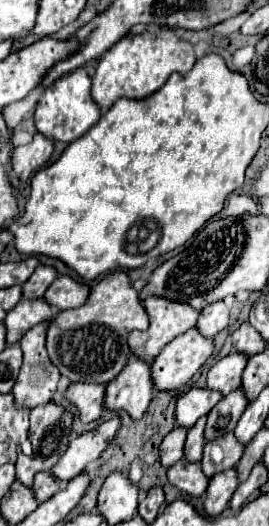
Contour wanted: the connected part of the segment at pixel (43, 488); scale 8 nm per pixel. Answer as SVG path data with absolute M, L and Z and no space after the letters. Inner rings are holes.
M41 472L35 476L33 482L33 492L37 496L39 502L45 502L47 498L51 498L57 490L61 490L61 486L65 486L61 480L53 480L53 474L49 472Z

